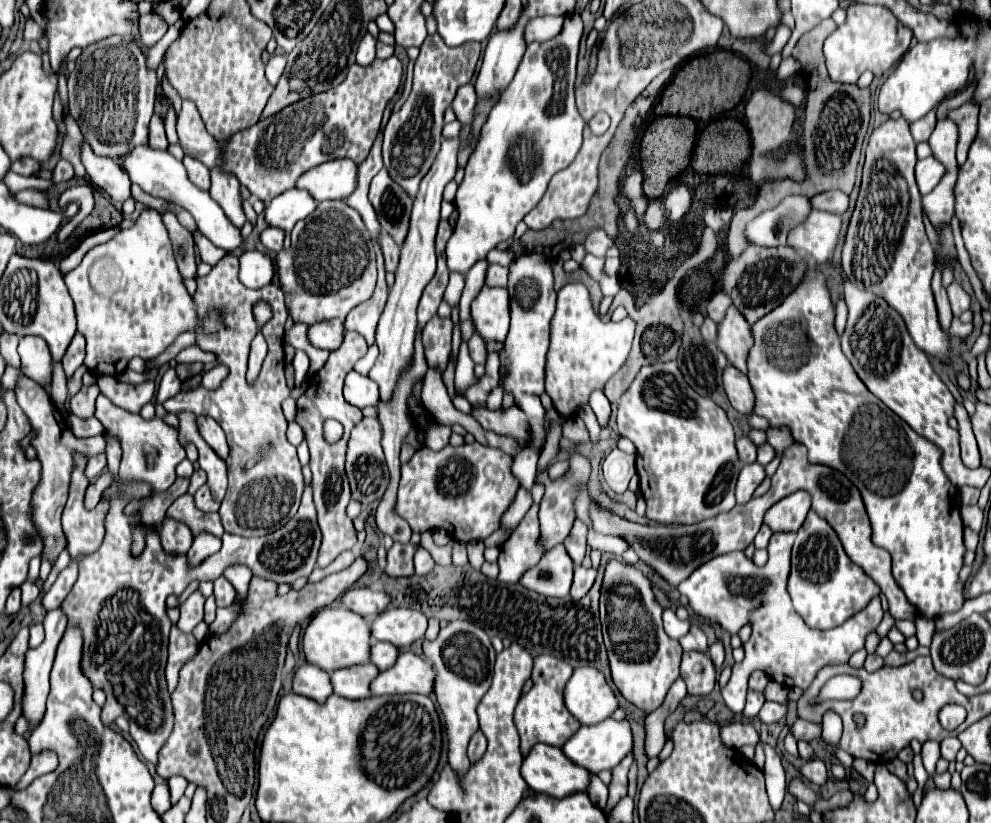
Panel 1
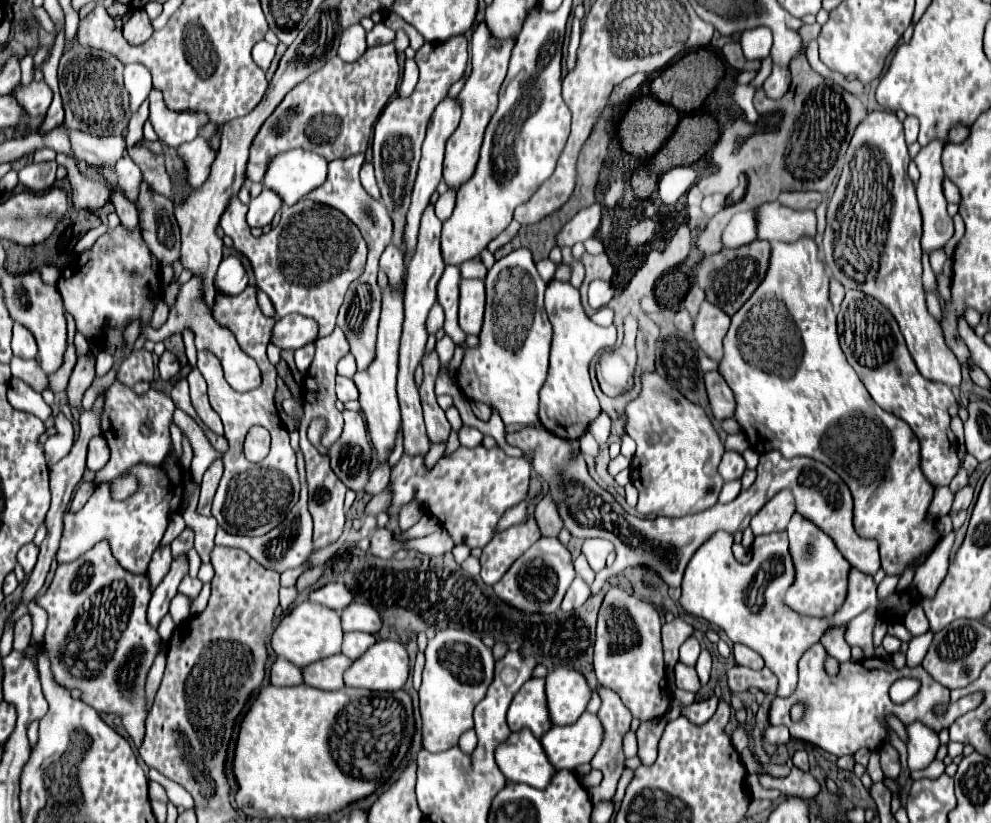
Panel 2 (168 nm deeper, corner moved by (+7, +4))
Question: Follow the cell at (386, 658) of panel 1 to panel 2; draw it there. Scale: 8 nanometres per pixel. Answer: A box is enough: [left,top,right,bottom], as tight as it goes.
[342,632,376,660]

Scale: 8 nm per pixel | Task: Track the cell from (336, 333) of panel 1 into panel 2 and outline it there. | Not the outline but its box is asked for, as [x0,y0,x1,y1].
[270,314,318,350]

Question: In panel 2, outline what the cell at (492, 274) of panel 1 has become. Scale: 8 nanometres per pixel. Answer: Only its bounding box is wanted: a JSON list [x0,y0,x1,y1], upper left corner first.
[460,258,486,280]

